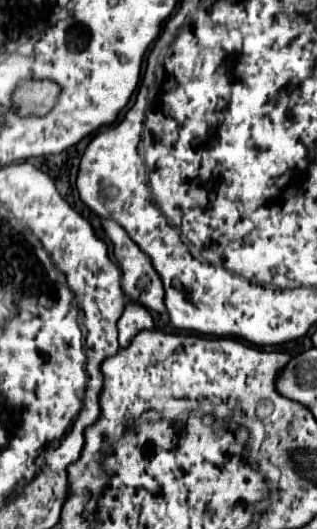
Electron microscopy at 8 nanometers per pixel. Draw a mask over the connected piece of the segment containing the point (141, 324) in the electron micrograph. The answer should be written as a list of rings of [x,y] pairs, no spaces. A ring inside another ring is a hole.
[[[128,304],[126,310],[124,310],[124,314],[118,320],[120,346],[126,348],[140,330],[152,330],[152,328],[154,328],[154,322],[152,322],[150,312],[144,306]]]

